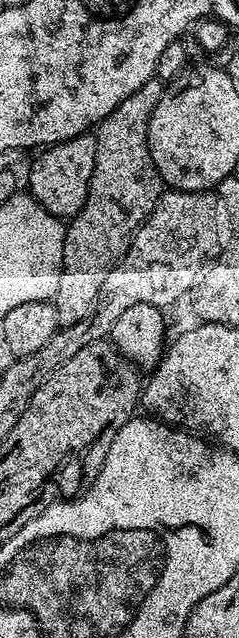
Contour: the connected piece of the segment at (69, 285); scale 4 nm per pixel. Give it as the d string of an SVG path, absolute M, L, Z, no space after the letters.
M153 77L138 92L126 96L110 116L101 120L96 136L96 163L94 176L90 180L90 188L86 196L86 204L76 217L67 223L64 232L64 251L62 252L62 268L58 276L58 292L54 299L56 315L61 327L74 324L78 320L86 320L98 304L98 292L102 292L102 283L106 276L120 263L120 257L128 251L128 245L136 234L136 229L152 214L160 195L165 193L166 187L160 181L160 173L156 170L154 160L150 156L148 147L148 121L162 96L165 83Z

